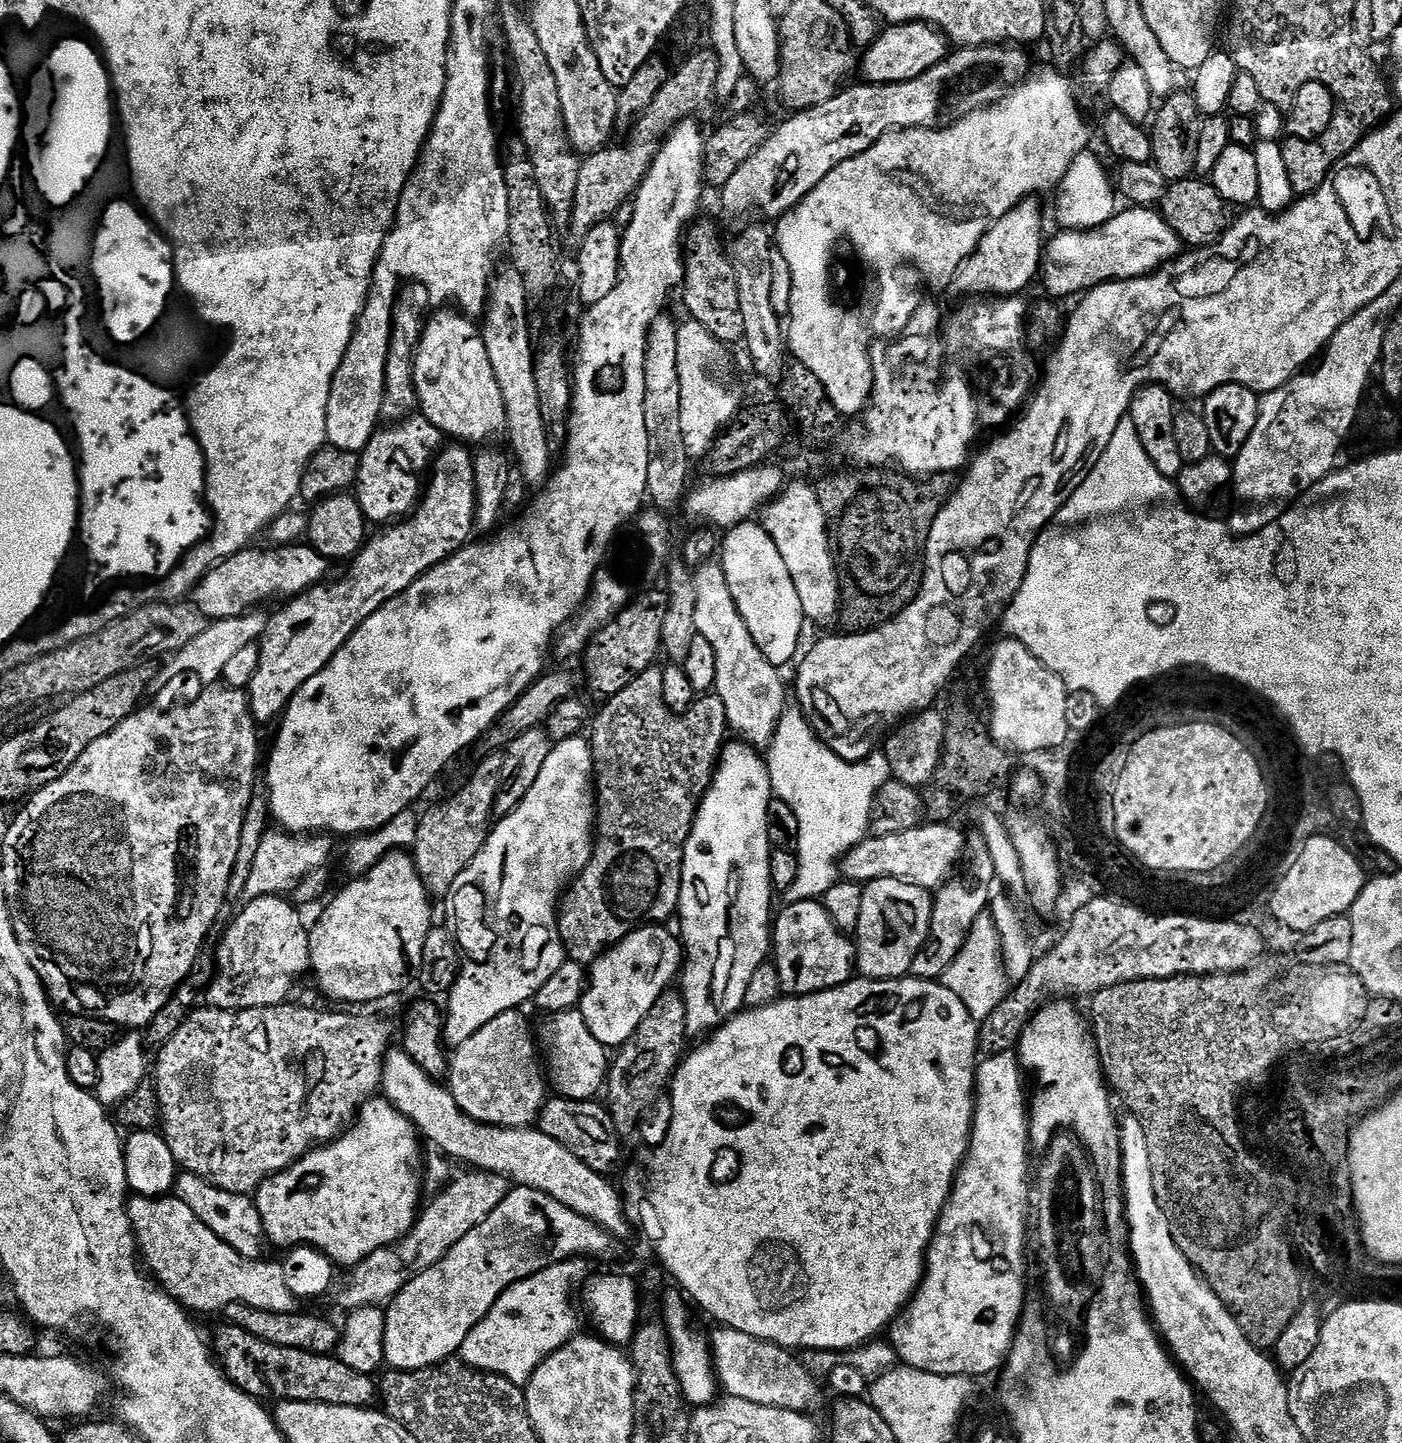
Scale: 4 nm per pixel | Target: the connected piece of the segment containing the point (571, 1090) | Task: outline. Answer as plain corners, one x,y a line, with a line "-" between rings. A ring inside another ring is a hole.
578,1010
551,1013
544,1037
538,1044
546,1061
546,1076
556,1089
555,1095
565,1096
567,1100
590,1100
601,1095
608,1079
610,1052
590,1034
590,1026
-
548,1059
548,1064
547,1060
-
599,1094
599,1095
598,1095

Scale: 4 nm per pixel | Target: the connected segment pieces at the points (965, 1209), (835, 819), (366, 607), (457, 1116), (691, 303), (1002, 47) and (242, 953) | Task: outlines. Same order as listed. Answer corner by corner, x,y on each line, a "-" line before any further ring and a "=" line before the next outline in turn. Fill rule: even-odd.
1015,1051
985,1055
977,1069
976,1114
972,1123
972,1140
968,1144
968,1154
960,1166
960,1173
956,1176
952,1196
948,1199
940,1221
936,1223
936,1233
933,1234
932,1244
928,1248
924,1280
920,1283
920,1289
912,1297
912,1301
904,1309
900,1319
890,1329
890,1343
896,1348
899,1359
914,1370
922,1370
926,1374
938,1374
939,1376
967,1376
969,1378
988,1376
991,1372
999,1373
1008,1359
1008,1352
1016,1337
1016,1329
1020,1327
1021,1319
1026,1311
1024,1291
1028,1288
1028,1232
1030,1236
1030,1172
1028,1176
1030,1104
1026,1099
1026,1092
1024,1096
1023,1075
1025,1076
1025,1073
1022,1071
1019,1055
=
789,707
782,714
776,727
776,736
766,752
766,763
775,799
786,802
798,818
798,879
786,894
791,902
820,900
830,886
841,879
840,861
851,848
857,848
870,832
870,825
876,807
876,798
887,780
893,779
890,762
883,751
871,752
864,760
851,764
849,760
838,758
823,739
816,737
814,729
808,725
809,717
799,707
=
463,443
449,445
437,455
430,469
426,491
407,519
381,527
377,536
369,535
359,554
353,556
347,565
348,573
337,584
328,582
307,588
301,596
291,597
285,608
269,615
266,630
258,641
258,668
246,689
253,720
261,725
272,719
275,721
288,707
296,691
331,662
350,634
354,634
370,614
402,594
419,576
473,539
476,462
473,453
468,453
469,449
=
392,1046
384,1053
382,1092
387,1100
415,1125
417,1133
427,1143
428,1140
432,1143
433,1149
443,1152
453,1161
461,1160
462,1163
468,1164
464,1166
501,1174
513,1185
544,1192
557,1200
559,1204
570,1206
578,1214
602,1225
612,1236
624,1238
624,1235
627,1234
628,1216
624,1213
624,1200
620,1197
619,1190
608,1181
611,1179
605,1173
590,1170
590,1166
586,1166
586,1162
582,1162
582,1158
574,1158
574,1154
570,1154
570,1150
566,1150
566,1146
562,1146
562,1142
554,1142
554,1138
541,1132
539,1127
500,1128
496,1124
483,1124
470,1118
458,1106
458,1102
454,1100
454,1094
439,1079
429,1077
422,1066
405,1052
403,1047
=
704,219
695,221
686,234
682,293
687,315
706,326
706,330
721,343
739,343
745,334
745,322
739,305
737,275
717,226
=
1010,43
984,44
981,48
960,48
945,56
942,62
938,62
938,66
926,70
926,74
913,80
893,84
853,83
828,102
791,115
780,128
774,128
769,133
765,143
721,188
720,195
725,214
732,218
740,218
751,210
758,210
771,220
777,220
799,205
832,170
848,159
870,150
887,132
898,132
905,128
949,128
951,124
957,124
970,113
988,108
999,100
1005,100
1009,92
1023,84
1030,75
1028,56
1024,52
1027,51
1023,47
=
283,895
266,896
243,905
214,955
215,975
206,988
211,1007
231,1012
275,1008
291,997
296,979
310,968
310,928
304,925
297,905
286,899

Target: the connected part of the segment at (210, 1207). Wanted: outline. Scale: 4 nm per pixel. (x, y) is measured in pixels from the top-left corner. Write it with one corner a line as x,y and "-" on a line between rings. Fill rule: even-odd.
185,1171
177,1175
172,1194
176,1199
189,1206
190,1210
194,1211
194,1214
208,1229
214,1231
214,1234
222,1238
232,1249
236,1249
238,1254
251,1260
263,1257
264,1252
262,1250
264,1244
266,1245
264,1227
255,1201
249,1195
222,1191
200,1176

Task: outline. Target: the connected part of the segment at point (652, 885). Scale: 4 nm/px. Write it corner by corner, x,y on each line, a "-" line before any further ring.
653,666
638,674
630,686
618,690
618,694
607,697
603,701
604,709
595,713
590,725
590,743
592,746
592,770
594,773
594,843
592,857
588,865
581,870
579,876
573,879
563,893
558,904
558,919
556,925
562,938
565,957
569,961
583,966
590,966
598,957
607,952
613,944
617,944
622,938
626,938
636,928
645,926
660,926
671,916
677,915
680,906
680,887
682,886
682,862
684,861
684,843
692,833
692,827
696,821
696,812
700,809
700,802
708,793
708,787
712,785
712,776
716,773
716,765
720,763
720,754
724,750
726,737
729,735
728,719
726,718
726,706
722,706
722,698
715,694
704,694
697,699
688,712
675,713
666,706
662,698
662,674
664,668

